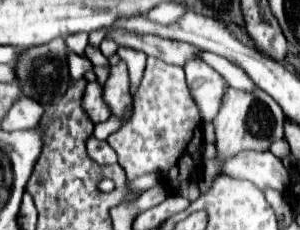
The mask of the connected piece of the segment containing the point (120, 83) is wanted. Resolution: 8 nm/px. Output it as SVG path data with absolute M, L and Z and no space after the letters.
M119 61L111 67L111 79L105 83L105 101L111 105L113 115L121 115L123 109L131 103L129 97L129 75L125 61Z

